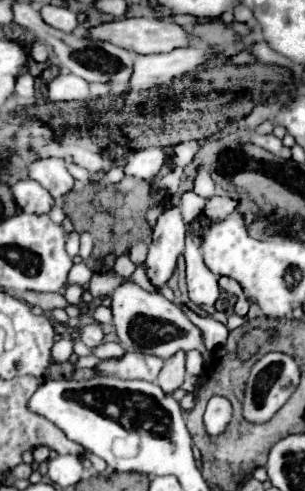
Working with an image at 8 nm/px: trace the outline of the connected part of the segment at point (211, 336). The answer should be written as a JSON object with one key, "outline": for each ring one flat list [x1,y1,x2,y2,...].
{"outline":[[180,305,180,307,182,307,182,311,190,317,190,321,196,323,196,325,200,327,200,331,204,333,204,343,206,343,208,351,212,351,212,349,216,349,216,347,220,347,220,345,226,343,228,329,226,329,224,325,218,327,218,323,216,323,212,317,200,317,200,315,196,315,192,309,188,309,186,305]]}

